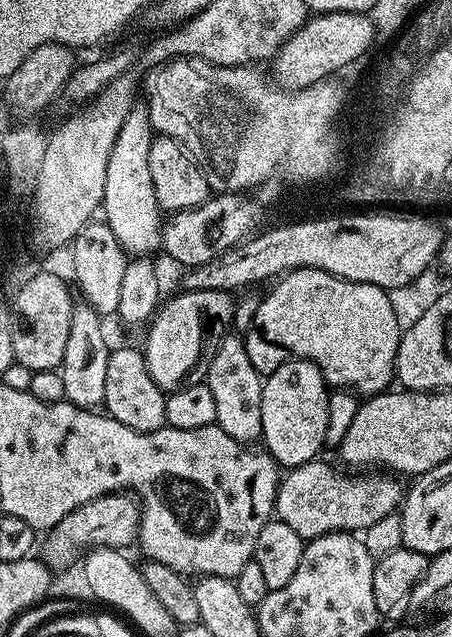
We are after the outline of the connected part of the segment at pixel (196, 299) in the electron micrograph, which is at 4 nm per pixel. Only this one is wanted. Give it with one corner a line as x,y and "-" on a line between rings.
189,289
180,291
177,297
172,297
163,302
152,314
151,320
146,325
148,334
144,337
142,352
144,362
150,371
150,379
165,395
178,391
182,387
199,385
205,380
208,364
220,340
229,332
232,316
236,310
236,301
231,292
223,289

